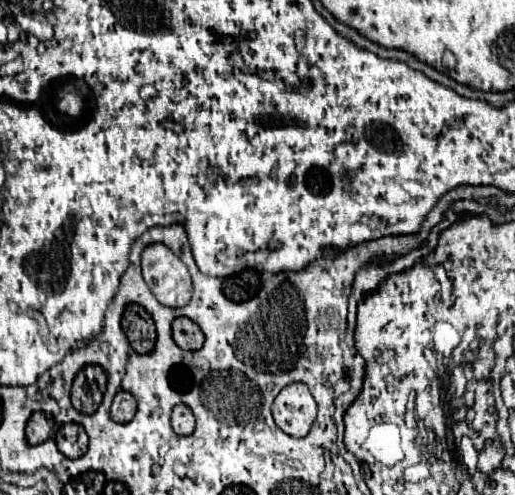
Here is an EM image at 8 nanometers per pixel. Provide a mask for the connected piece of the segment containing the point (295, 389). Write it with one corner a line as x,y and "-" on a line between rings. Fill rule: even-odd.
292,383
274,399
272,415
284,433
306,437
316,419
316,401
304,383

